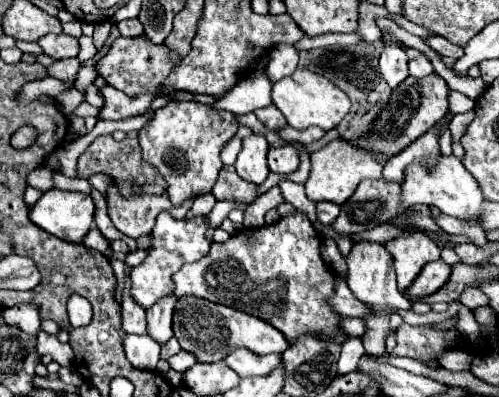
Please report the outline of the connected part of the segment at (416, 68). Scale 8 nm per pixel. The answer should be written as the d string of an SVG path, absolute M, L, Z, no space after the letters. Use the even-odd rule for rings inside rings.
M418 56L418 58L410 60L408 68L410 68L410 76L416 76L416 78L424 78L434 72L434 66L426 56Z

